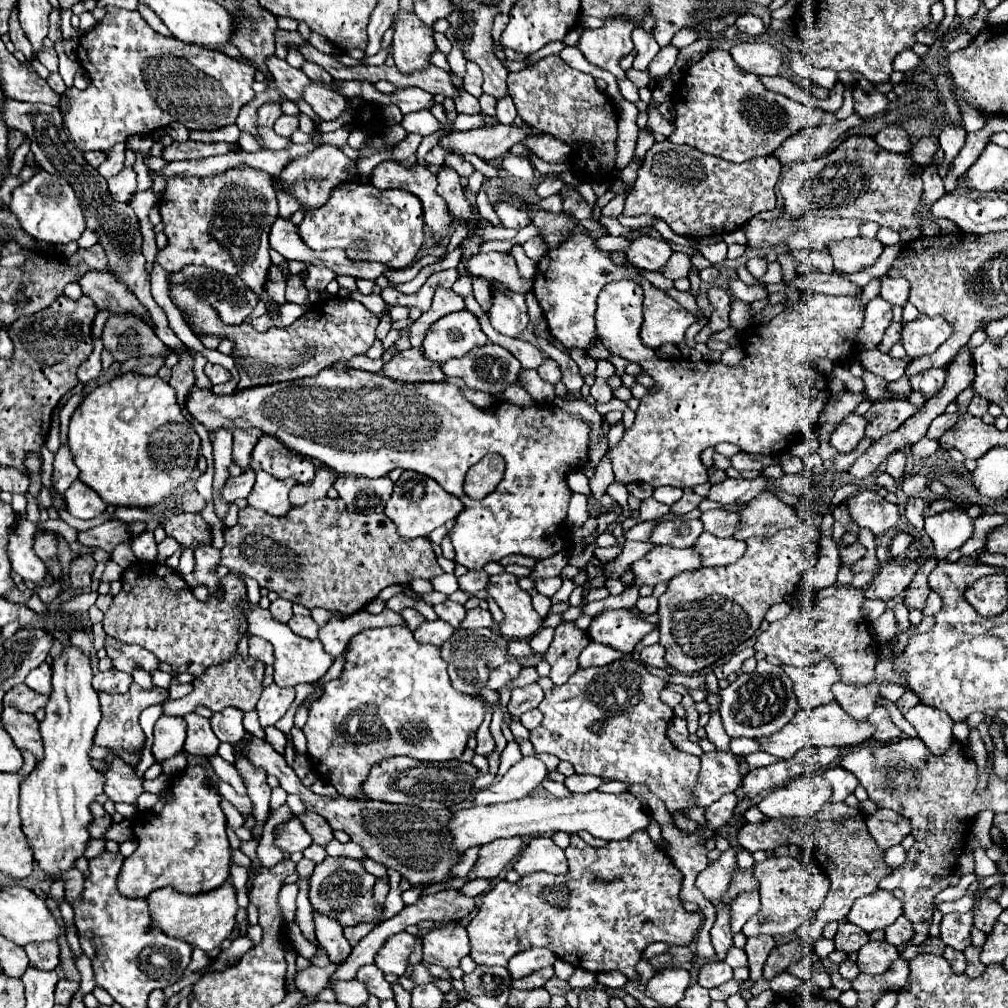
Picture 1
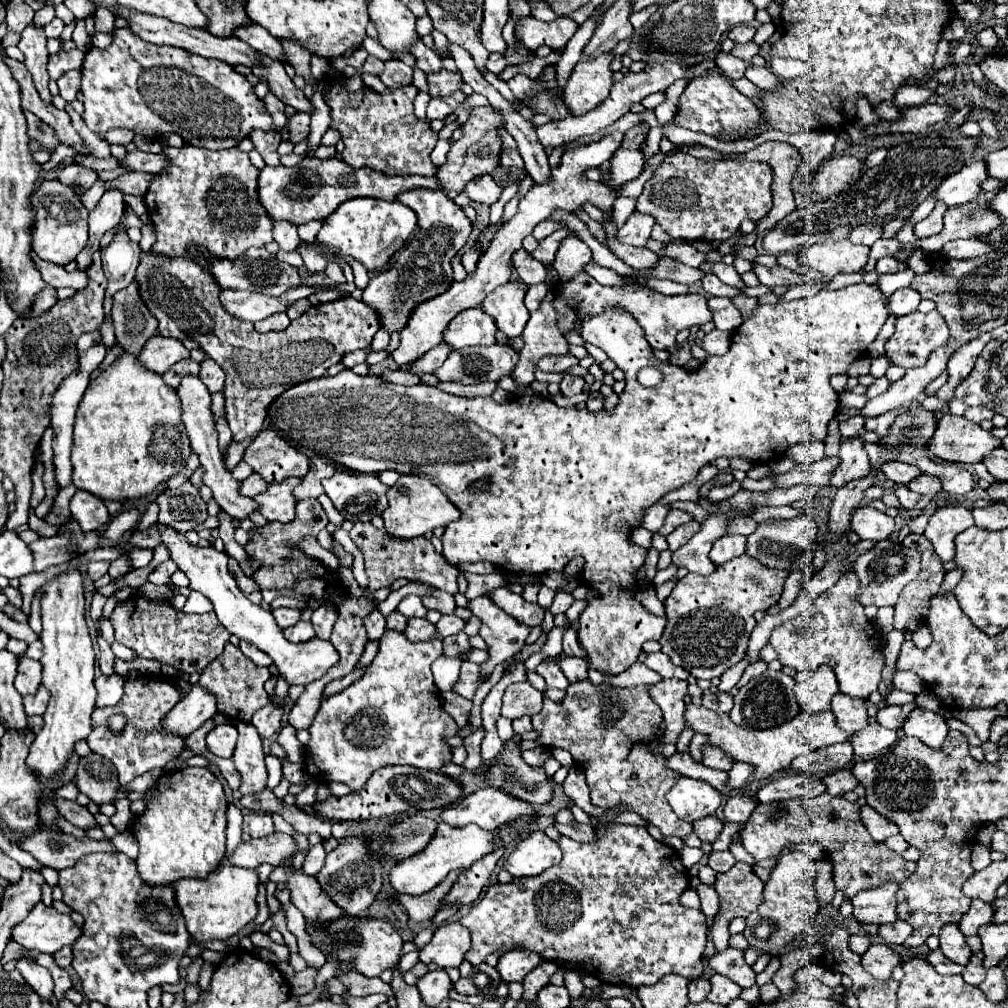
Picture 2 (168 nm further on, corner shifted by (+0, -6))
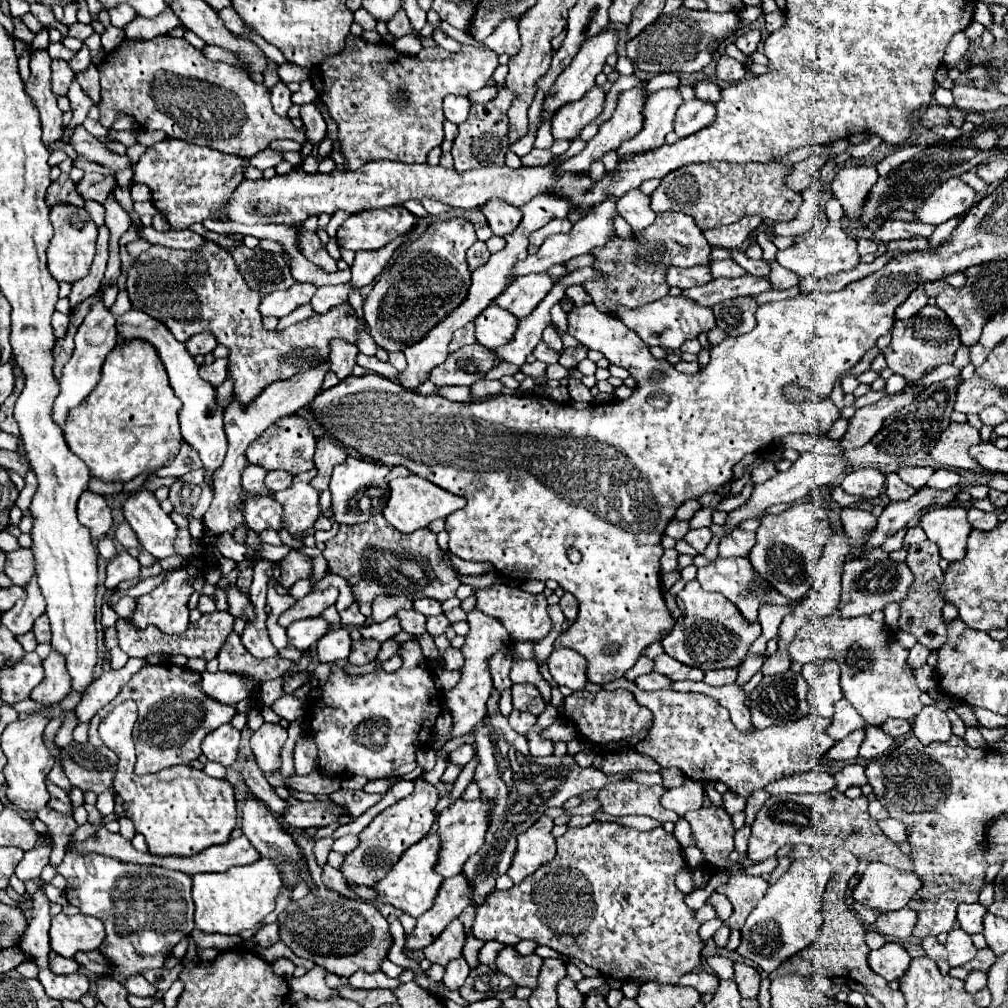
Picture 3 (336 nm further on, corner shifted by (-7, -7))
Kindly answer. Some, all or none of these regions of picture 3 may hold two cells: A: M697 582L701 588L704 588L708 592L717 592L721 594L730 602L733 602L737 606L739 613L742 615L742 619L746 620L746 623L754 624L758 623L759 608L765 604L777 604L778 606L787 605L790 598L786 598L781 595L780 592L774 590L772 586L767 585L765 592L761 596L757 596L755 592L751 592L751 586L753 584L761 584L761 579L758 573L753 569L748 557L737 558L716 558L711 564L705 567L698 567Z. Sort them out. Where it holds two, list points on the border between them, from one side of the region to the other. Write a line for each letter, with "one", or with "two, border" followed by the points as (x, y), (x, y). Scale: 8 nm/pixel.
A: one

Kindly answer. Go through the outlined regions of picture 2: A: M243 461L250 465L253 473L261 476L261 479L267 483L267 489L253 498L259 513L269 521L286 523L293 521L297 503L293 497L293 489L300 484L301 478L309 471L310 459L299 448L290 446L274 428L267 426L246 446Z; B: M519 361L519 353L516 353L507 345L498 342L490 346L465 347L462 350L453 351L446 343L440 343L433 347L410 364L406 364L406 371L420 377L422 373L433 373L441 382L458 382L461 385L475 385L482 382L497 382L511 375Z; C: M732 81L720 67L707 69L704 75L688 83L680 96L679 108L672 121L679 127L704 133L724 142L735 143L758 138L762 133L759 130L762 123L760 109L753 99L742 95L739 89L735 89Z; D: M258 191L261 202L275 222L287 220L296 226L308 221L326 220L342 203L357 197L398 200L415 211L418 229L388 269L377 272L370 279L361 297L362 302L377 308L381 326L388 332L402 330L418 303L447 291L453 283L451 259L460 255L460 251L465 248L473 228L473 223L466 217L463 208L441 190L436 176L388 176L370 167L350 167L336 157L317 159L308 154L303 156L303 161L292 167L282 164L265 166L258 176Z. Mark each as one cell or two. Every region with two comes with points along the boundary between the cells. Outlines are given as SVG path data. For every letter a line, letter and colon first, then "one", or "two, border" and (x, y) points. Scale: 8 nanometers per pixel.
A: two, border (300, 478), (289, 476), (279, 482), (267, 484)
B: two, border (451, 350), (443, 362), (433, 373)
C: one
D: two, border (440, 189), (422, 186), (408, 187), (400, 191), (395, 196), (396, 199)

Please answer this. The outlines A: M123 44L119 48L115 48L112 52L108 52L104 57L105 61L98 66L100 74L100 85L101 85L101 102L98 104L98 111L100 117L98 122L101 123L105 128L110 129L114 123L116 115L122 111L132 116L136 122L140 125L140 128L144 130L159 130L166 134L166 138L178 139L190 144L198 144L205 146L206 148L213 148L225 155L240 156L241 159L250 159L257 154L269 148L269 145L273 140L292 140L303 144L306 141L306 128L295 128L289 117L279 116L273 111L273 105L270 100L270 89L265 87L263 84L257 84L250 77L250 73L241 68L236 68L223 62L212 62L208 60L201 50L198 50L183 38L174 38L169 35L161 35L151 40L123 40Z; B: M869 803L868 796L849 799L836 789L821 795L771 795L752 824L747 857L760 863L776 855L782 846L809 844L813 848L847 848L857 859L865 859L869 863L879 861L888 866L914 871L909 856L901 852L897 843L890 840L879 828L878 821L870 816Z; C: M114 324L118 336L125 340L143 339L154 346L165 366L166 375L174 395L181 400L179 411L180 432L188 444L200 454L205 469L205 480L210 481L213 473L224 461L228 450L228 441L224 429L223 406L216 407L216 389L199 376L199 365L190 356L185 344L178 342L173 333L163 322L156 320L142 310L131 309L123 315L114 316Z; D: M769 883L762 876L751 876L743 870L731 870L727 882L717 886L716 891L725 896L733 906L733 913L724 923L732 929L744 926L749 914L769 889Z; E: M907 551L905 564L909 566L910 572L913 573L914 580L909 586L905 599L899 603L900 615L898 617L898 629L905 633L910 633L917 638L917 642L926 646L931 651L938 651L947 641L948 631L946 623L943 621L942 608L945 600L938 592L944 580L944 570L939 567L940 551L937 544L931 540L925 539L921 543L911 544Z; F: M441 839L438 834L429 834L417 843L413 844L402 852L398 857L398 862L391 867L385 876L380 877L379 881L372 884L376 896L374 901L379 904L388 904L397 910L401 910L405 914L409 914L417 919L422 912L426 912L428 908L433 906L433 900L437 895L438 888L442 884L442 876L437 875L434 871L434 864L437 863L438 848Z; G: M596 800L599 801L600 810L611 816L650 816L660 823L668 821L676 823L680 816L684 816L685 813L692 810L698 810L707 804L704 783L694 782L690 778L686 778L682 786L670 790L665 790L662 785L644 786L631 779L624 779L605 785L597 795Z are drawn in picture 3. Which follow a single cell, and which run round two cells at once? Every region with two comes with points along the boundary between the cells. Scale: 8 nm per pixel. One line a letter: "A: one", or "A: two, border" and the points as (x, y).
A: one
B: one
C: one
D: one
E: one
F: one
G: two, border (665, 790), (660, 795), (660, 804), (674, 811), (679, 816)

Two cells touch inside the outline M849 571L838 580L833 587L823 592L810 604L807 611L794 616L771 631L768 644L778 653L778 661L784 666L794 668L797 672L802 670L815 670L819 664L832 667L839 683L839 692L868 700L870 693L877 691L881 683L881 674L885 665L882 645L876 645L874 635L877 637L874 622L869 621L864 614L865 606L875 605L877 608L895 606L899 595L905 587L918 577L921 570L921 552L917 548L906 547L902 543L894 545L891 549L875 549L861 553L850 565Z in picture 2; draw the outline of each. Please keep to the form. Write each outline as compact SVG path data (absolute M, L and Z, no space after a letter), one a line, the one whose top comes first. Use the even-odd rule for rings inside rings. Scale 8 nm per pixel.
M902 543L891 549L875 549L861 553L850 565L859 579L858 596L863 606L875 605L877 608L895 606L905 587L918 577L921 570L921 552L917 548L906 547Z
M853 570L846 571L844 576L838 580L833 587L823 592L810 604L807 611L803 611L798 616L794 616L782 624L774 627L771 631L768 644L778 653L778 661L784 666L794 668L797 672L802 670L815 670L819 664L832 667L839 683L839 692L850 695L850 697L859 697L868 700L870 693L877 691L881 683L881 674L885 665L885 658L882 645L876 645L874 635L877 637L874 622L869 621L864 614L863 603L860 603L858 588L859 579Z

